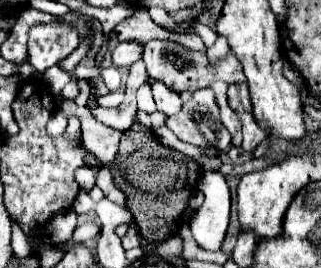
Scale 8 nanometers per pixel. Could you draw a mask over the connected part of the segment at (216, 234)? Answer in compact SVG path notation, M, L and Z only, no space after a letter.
M205 172L199 180L199 190L205 194L205 202L189 222L191 236L203 250L219 250L221 242L225 238L227 224L229 224L229 206L231 206L229 186L227 186L225 176L221 172Z

